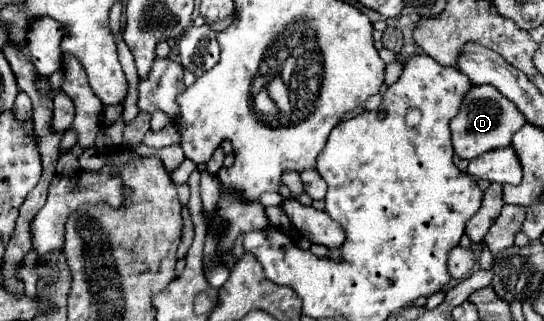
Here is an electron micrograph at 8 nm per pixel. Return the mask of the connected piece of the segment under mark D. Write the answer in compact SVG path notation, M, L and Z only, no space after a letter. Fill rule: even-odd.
M488 84L472 86L464 94L460 112L450 122L454 152L464 160L472 160L484 152L508 148L514 132L520 130L524 122L526 122L524 116L520 116L520 112L516 112L516 104L512 104L512 100L504 100L502 92L496 92L496 88L492 88Z

